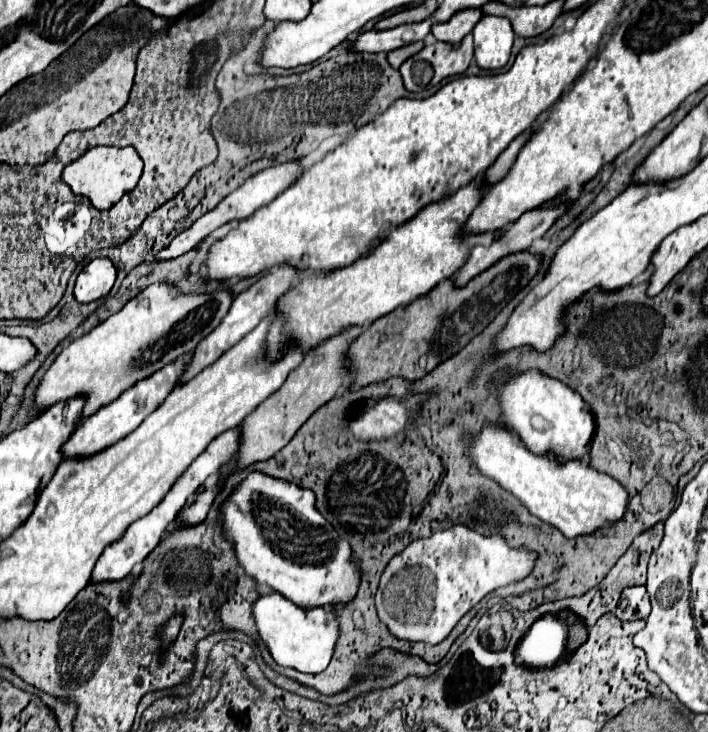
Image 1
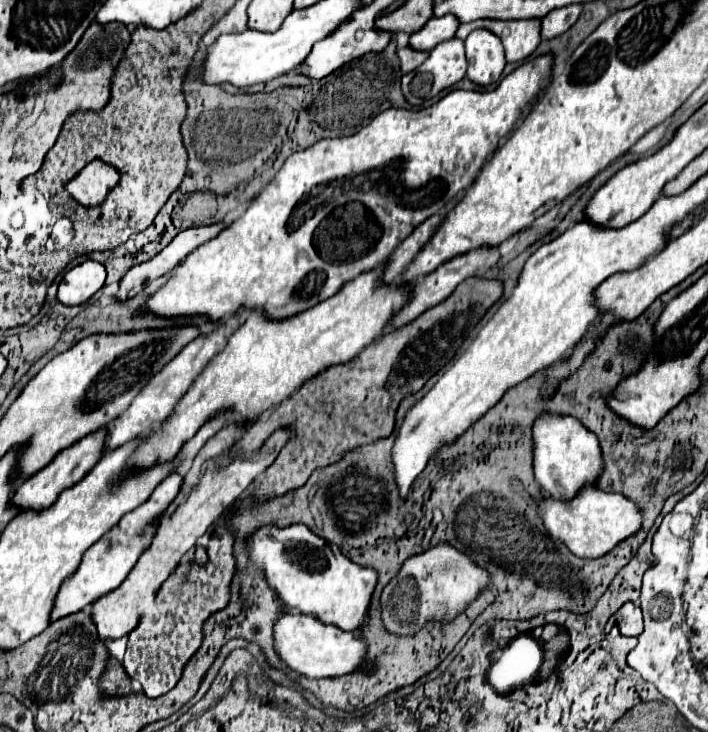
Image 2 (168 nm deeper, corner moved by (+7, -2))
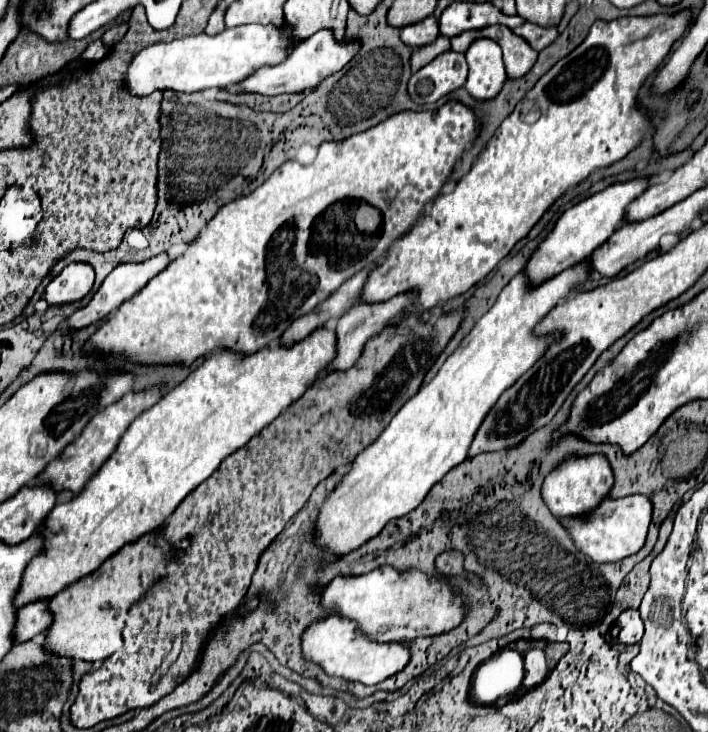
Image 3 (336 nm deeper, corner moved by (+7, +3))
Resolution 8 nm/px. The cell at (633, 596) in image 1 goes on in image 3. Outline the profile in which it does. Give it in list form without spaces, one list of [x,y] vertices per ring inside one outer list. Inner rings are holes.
[[[626,609],[618,617],[618,627],[620,627],[620,633],[616,637],[618,643],[624,643],[624,645],[640,643],[642,633],[644,633],[644,623],[642,623],[640,613],[636,609]]]

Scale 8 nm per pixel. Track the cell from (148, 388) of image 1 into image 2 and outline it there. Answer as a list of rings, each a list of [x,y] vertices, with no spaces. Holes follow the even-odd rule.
[[[98,428],[98,430],[90,432],[90,434],[86,434],[84,438],[80,438],[78,442],[74,442],[72,446],[60,450],[52,458],[52,462],[48,466],[44,466],[42,470],[38,470],[36,474],[32,474],[30,478],[26,478],[24,482],[20,482],[16,486],[16,506],[20,506],[20,508],[36,508],[36,510],[50,506],[56,500],[56,496],[60,494],[60,490],[76,484],[76,480],[80,480],[102,458],[102,454],[104,454],[104,438],[106,436],[108,436],[108,430]]]

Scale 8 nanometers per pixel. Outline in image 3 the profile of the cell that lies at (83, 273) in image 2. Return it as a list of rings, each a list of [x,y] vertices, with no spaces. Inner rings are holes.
[[[70,263],[68,267],[62,269],[60,275],[56,275],[48,283],[44,299],[48,301],[48,305],[64,305],[80,301],[92,289],[92,283],[94,283],[94,273],[90,265]]]

